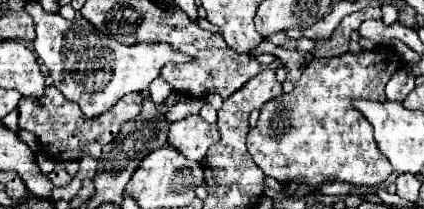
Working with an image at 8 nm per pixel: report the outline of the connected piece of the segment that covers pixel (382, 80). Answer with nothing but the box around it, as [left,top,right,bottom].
[247,46,401,186]

